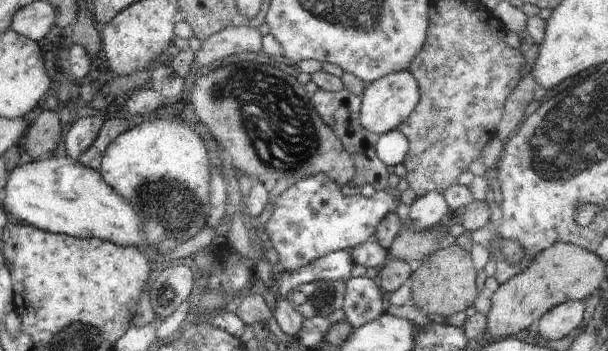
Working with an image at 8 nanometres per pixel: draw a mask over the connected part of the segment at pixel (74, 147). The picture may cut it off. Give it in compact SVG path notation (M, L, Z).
M83 117L78 120L64 138L67 156L72 160L78 160L80 154L90 149L102 126L103 121L98 117Z

